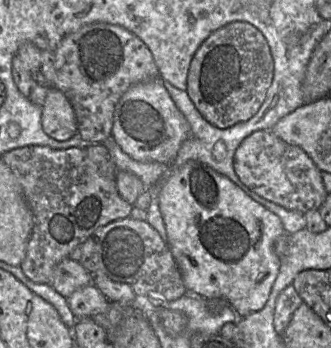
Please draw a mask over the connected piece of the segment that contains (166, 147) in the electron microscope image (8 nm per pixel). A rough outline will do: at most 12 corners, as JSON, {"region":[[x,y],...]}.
{"region":[[160,76],[132,85],[111,137],[137,161],[171,164],[190,125]]}

